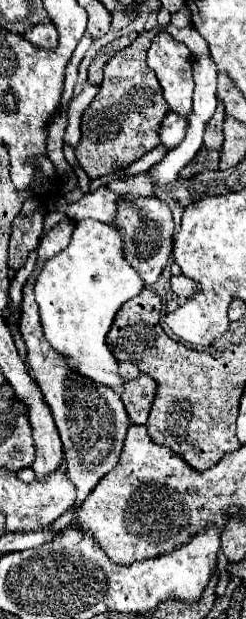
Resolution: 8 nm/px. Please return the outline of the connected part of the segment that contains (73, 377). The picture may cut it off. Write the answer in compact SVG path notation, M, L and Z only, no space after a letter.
M67 217L67 219L59 221L55 227L51 227L41 237L41 243L37 247L37 265L35 265L33 273L29 275L25 289L23 289L19 327L21 327L21 335L25 339L25 345L27 345L27 357L29 357L29 365L33 369L35 381L43 393L45 403L53 411L53 419L55 419L55 425L57 425L57 431L59 431L59 437L63 443L63 451L65 451L65 473L67 473L69 481L77 487L77 499L73 505L73 509L75 509L75 507L81 507L81 503L95 489L95 485L117 465L117 459L121 455L121 447L123 447L123 441L125 441L125 435L129 429L129 417L127 417L121 397L111 387L91 381L91 379L79 375L77 371L73 371L67 365L65 357L47 343L43 329L41 329L39 307L33 297L33 285L35 285L35 279L37 279L39 271L43 269L45 261L55 257L59 251L63 251L69 245L73 229L75 229L75 223Z

